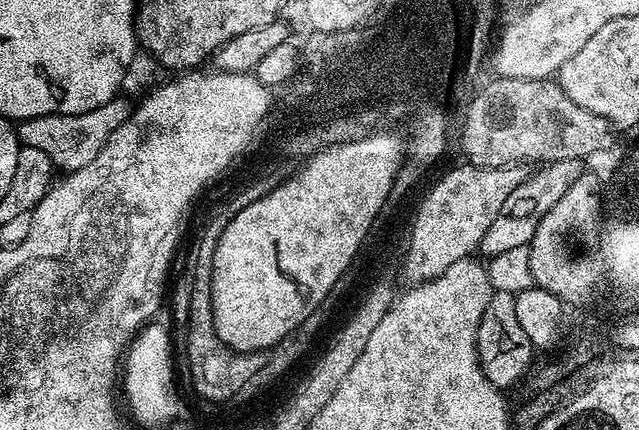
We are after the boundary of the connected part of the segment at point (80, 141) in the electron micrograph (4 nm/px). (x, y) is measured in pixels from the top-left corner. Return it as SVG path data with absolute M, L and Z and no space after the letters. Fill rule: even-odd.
M117 95L106 105L82 114L46 114L40 118L21 120L17 124L17 139L22 145L42 149L50 158L53 166L71 173L94 161L98 153L105 147L106 141L114 129L129 118L132 103Z

